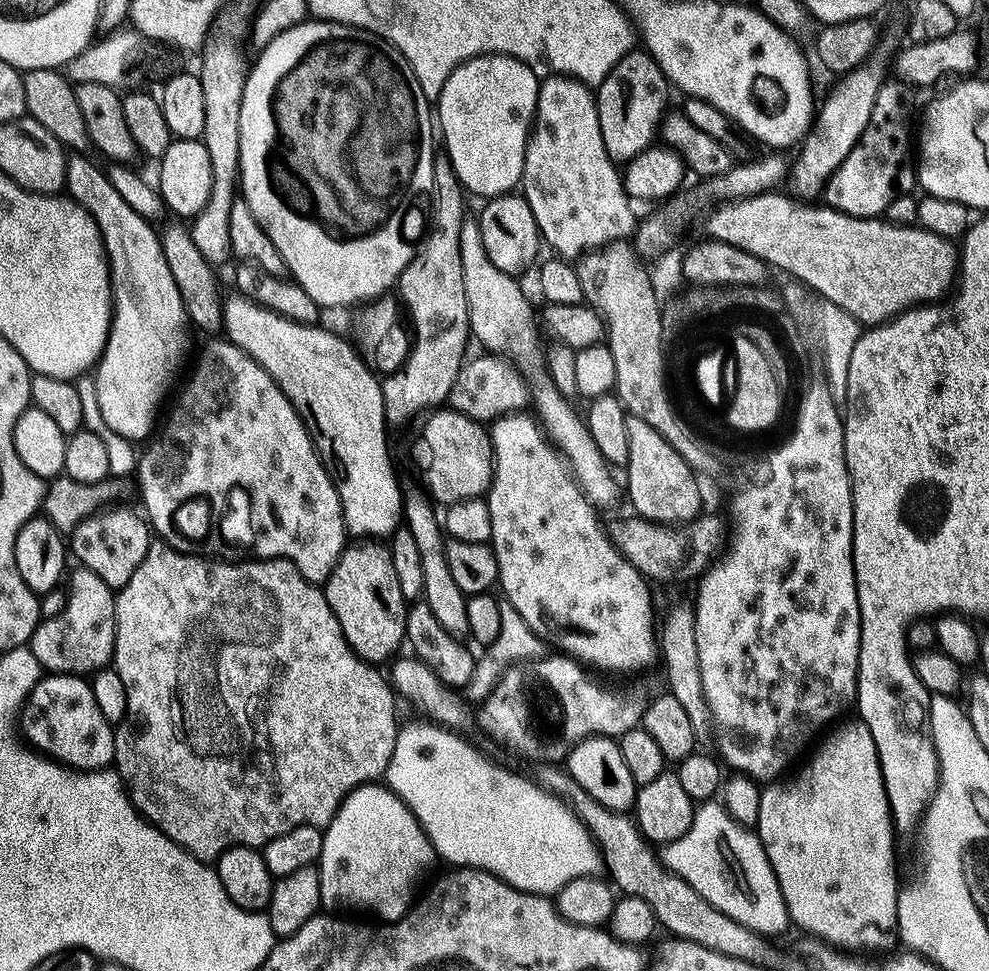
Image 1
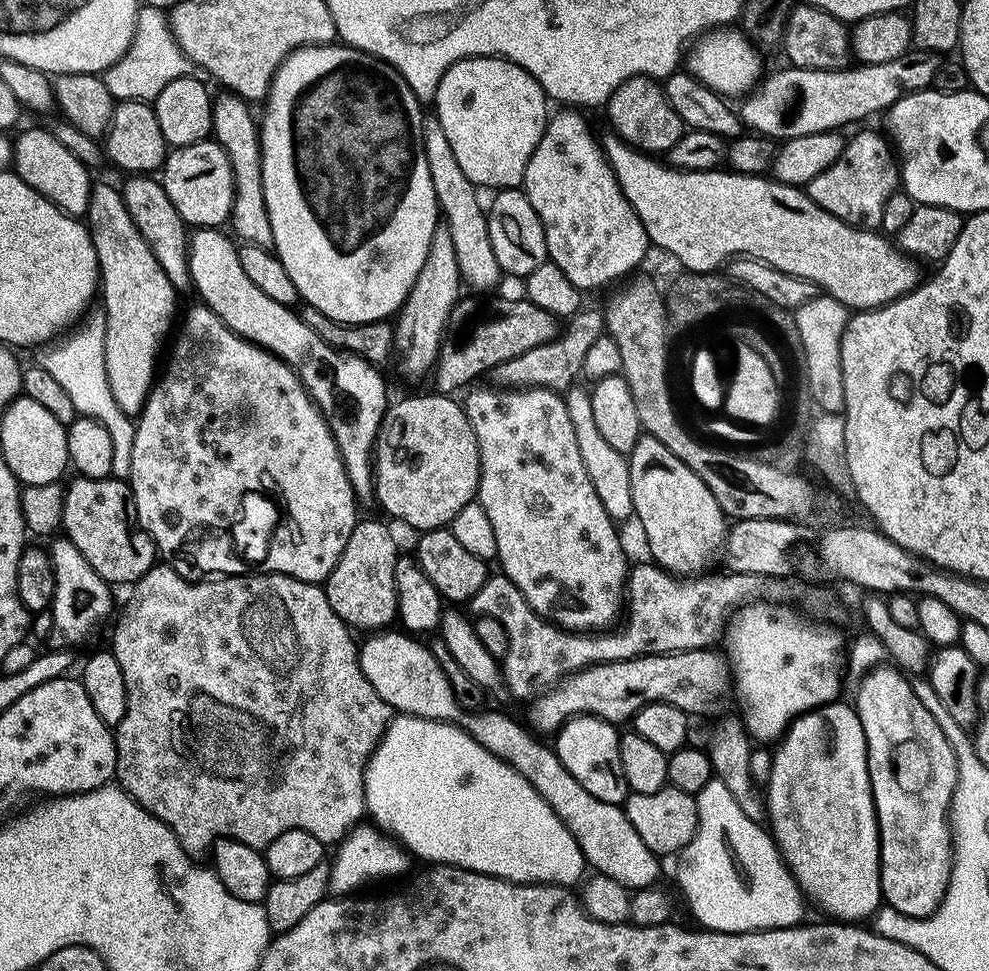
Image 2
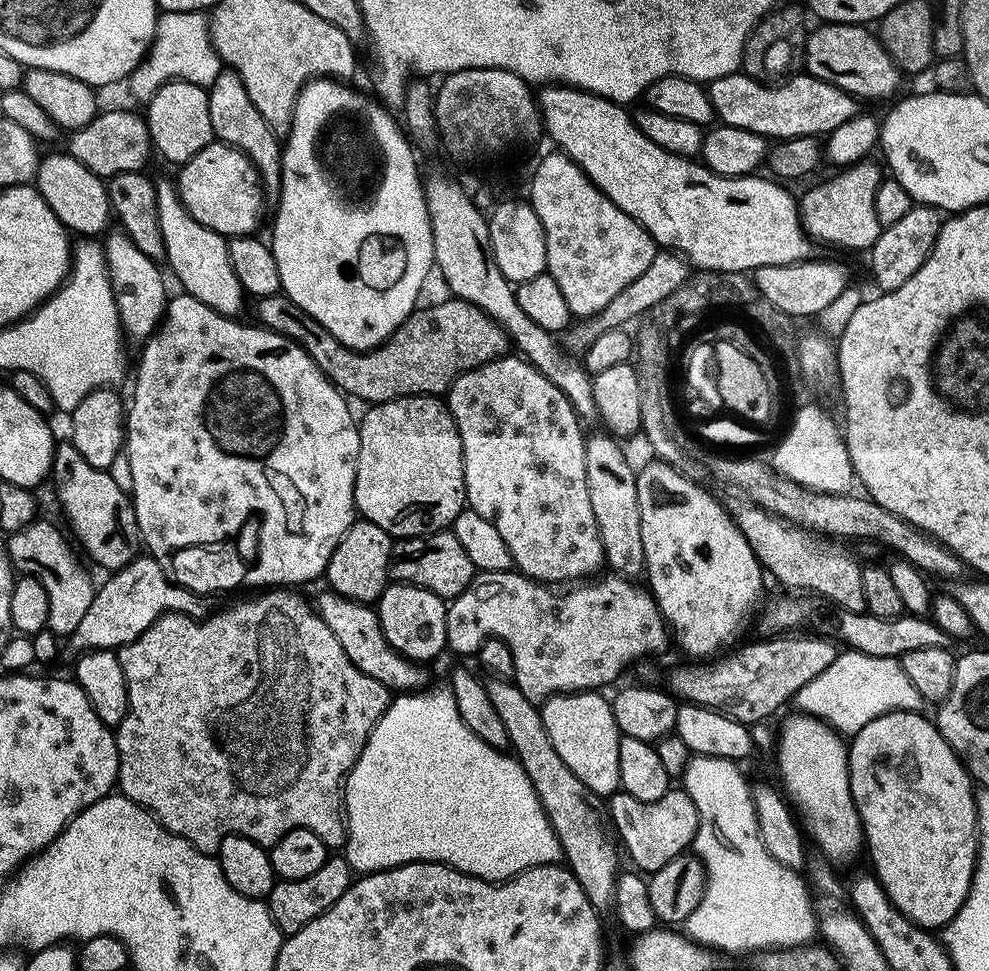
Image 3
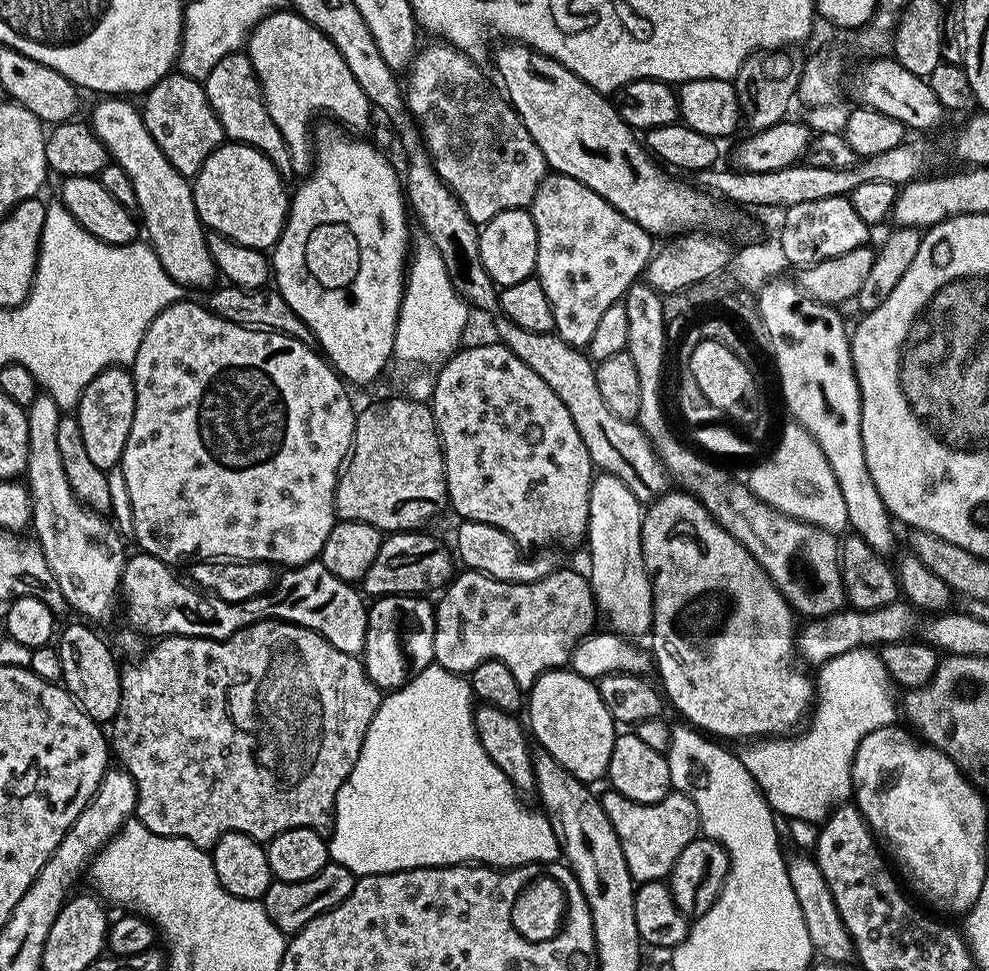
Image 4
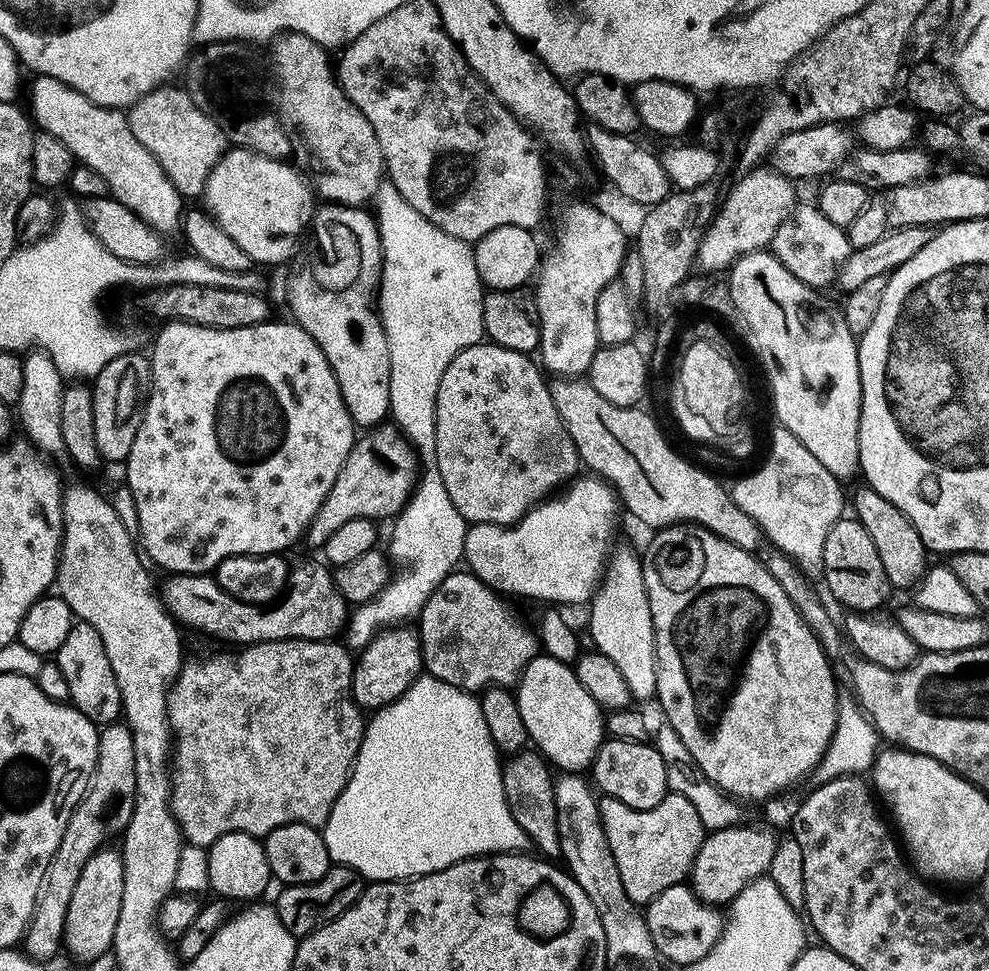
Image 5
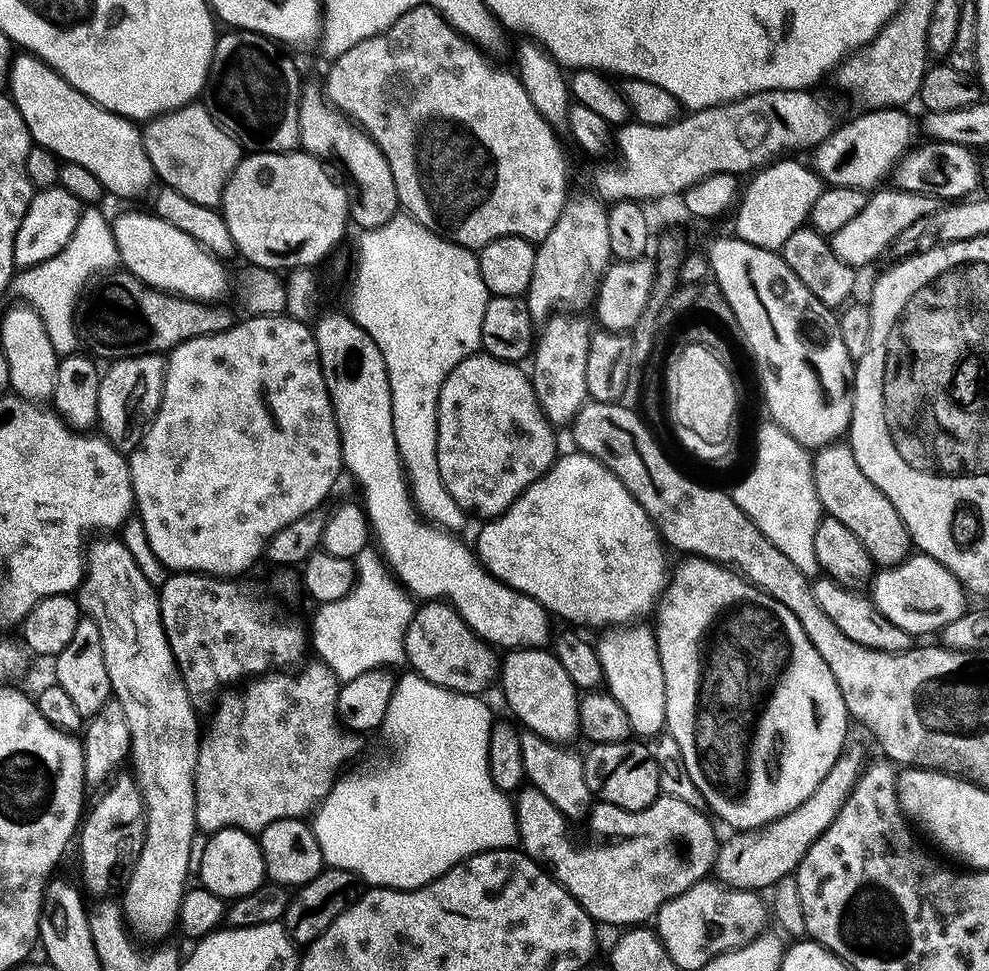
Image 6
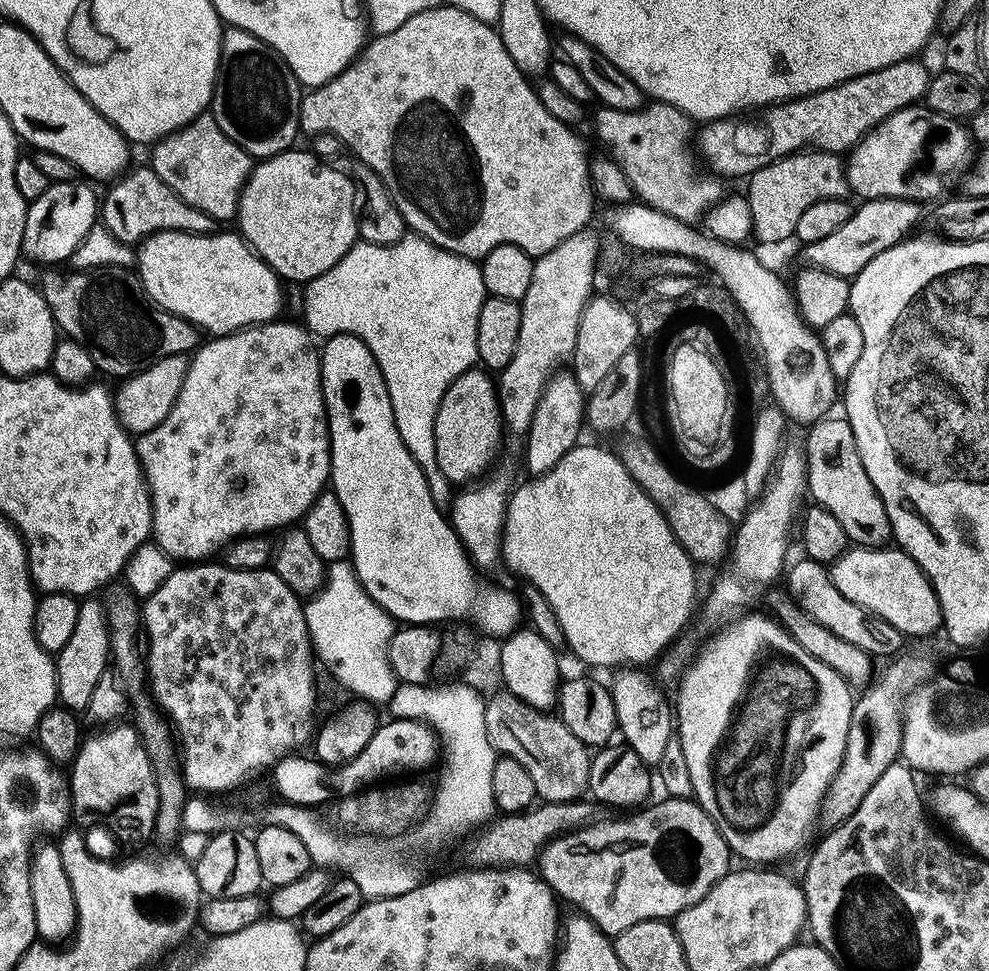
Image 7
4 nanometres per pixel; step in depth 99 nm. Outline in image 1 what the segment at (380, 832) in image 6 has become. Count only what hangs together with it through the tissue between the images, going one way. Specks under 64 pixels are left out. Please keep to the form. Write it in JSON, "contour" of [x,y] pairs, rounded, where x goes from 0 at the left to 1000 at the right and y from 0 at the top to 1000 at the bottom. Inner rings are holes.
{"contour":[[[440,745],[417,746],[414,750],[405,749],[400,755],[400,767],[396,773],[396,780],[392,786],[390,796],[390,807],[401,820],[408,824],[415,835],[422,841],[434,867],[440,874],[440,881],[446,886],[454,886],[454,891],[466,894],[483,894],[497,901],[506,903],[510,909],[517,915],[523,915],[525,919],[540,919],[543,921],[561,921],[566,918],[572,908],[582,906],[586,902],[593,902],[604,897],[609,890],[609,883],[606,872],[597,860],[594,849],[586,843],[585,839],[565,819],[559,818],[553,812],[546,811],[541,802],[533,803],[530,799],[521,799],[502,787],[496,787],[485,774],[480,774],[471,763],[465,758],[460,758],[459,753],[449,748],[442,748]]]}

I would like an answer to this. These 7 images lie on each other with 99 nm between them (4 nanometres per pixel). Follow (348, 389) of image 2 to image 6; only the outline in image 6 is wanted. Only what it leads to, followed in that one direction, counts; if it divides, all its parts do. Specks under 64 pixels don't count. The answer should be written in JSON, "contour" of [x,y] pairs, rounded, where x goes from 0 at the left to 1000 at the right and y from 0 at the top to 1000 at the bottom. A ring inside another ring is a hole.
{"contour":[[[20,56],[12,63],[10,71],[10,102],[22,117],[28,136],[39,151],[46,152],[62,166],[78,168],[86,172],[102,189],[104,197],[117,202],[138,202],[146,198],[156,186],[154,168],[146,153],[143,133],[126,119],[107,113],[102,107],[96,107],[90,99],[84,99],[71,84],[67,84],[42,62],[31,56]]]}

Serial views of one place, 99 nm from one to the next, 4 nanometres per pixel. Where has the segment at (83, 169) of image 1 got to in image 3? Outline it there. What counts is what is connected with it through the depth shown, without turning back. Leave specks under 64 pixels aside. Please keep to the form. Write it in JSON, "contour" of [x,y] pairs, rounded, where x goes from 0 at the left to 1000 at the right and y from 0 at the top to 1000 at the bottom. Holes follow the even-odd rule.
{"contour":[[[112,238],[104,248],[105,265],[109,274],[114,301],[117,304],[117,317],[124,341],[140,350],[149,349],[161,335],[170,310],[164,284],[159,271],[144,262],[127,239]]]}

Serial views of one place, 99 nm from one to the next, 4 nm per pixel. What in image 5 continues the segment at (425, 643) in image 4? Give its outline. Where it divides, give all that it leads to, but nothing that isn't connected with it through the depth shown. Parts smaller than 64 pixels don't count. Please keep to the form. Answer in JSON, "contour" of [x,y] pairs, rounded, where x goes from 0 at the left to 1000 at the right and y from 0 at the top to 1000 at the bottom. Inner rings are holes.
{"contour":[[[397,645],[385,648],[375,661],[365,668],[363,676],[357,685],[356,720],[366,731],[372,733],[383,732],[392,724],[399,722],[414,709],[418,701],[424,699],[428,691],[424,654],[418,648],[417,650],[413,648],[413,645]]]}

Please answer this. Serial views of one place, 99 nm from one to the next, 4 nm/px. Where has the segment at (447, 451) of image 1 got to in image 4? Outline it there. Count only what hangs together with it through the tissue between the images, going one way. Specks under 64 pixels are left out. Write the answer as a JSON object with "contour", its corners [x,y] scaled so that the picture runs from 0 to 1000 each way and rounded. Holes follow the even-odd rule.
{"contour":[[[416,410],[365,419],[360,426],[356,464],[340,496],[341,532],[345,537],[363,536],[383,544],[388,550],[420,548],[430,543],[429,539],[441,527],[441,518],[448,516],[450,511],[449,468],[436,419]]]}

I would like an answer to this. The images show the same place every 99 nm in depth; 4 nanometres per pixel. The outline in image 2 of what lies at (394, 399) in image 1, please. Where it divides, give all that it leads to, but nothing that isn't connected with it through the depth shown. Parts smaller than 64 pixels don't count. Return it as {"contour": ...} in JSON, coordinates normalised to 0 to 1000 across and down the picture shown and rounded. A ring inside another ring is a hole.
{"contour":[[[451,233],[442,234],[431,262],[431,270],[404,316],[402,329],[398,334],[398,358],[408,366],[408,379],[419,386],[438,382],[441,370],[445,368],[445,356],[449,352],[453,332],[462,311],[467,308],[467,289],[463,262],[459,262],[457,241]]]}

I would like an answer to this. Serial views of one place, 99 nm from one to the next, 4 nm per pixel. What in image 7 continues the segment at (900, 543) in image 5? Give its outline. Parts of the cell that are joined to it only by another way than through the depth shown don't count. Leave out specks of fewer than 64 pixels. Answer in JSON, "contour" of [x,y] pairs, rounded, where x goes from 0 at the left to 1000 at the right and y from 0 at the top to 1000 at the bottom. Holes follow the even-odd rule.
{"contour":[[[834,430],[825,434],[816,442],[817,454],[811,457],[817,475],[817,497],[815,507],[826,520],[847,536],[858,557],[871,564],[893,564],[902,556],[900,533],[896,521],[872,480],[872,472],[863,455],[863,443],[856,432]]]}

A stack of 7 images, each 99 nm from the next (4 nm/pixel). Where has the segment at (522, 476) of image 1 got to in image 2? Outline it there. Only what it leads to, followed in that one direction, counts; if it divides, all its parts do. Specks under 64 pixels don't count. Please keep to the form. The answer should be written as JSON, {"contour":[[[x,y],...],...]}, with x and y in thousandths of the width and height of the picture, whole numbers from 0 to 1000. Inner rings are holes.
{"contour":[[[498,398],[499,400],[481,400],[478,399],[473,409],[468,409],[467,419],[471,430],[475,435],[475,439],[479,443],[479,451],[485,460],[485,506],[483,508],[483,518],[491,527],[492,533],[495,536],[495,541],[498,543],[499,558],[502,559],[501,576],[506,577],[505,588],[513,593],[514,597],[520,601],[528,612],[528,616],[532,616],[532,620],[540,629],[549,634],[551,639],[562,644],[563,647],[569,647],[575,651],[595,651],[596,649],[611,649],[616,646],[615,643],[623,634],[623,629],[628,629],[629,619],[633,614],[633,598],[637,588],[637,577],[631,574],[631,564],[627,561],[627,552],[623,549],[624,541],[619,537],[617,531],[613,529],[613,525],[609,521],[609,517],[605,517],[605,509],[601,509],[601,499],[597,496],[597,488],[593,488],[593,479],[588,477],[588,468],[584,464],[584,455],[580,452],[580,439],[576,435],[576,426],[572,426],[572,418],[570,417],[570,408],[565,403],[558,403],[554,400],[535,399],[535,400],[521,400],[521,399],[506,399]]]}

